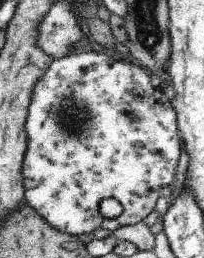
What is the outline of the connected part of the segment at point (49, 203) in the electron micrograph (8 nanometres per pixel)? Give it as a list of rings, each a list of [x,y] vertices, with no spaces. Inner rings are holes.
[[[93,47],[66,55],[65,57],[52,60],[40,77],[40,80],[34,85],[30,104],[27,108],[25,118],[26,150],[21,164],[22,186],[24,202],[34,208],[38,214],[54,229],[69,235],[78,236],[78,234],[88,234],[95,228],[106,228],[112,232],[124,225],[133,225],[146,218],[154,210],[154,203],[160,196],[160,188],[174,182],[176,163],[180,154],[180,140],[175,112],[170,101],[166,99],[164,93],[160,93],[159,88],[153,88],[150,85],[148,72],[136,63],[130,63],[118,55],[112,55]],[[104,198],[114,198],[122,206],[120,214],[113,218],[104,218],[98,213],[98,203]]]

